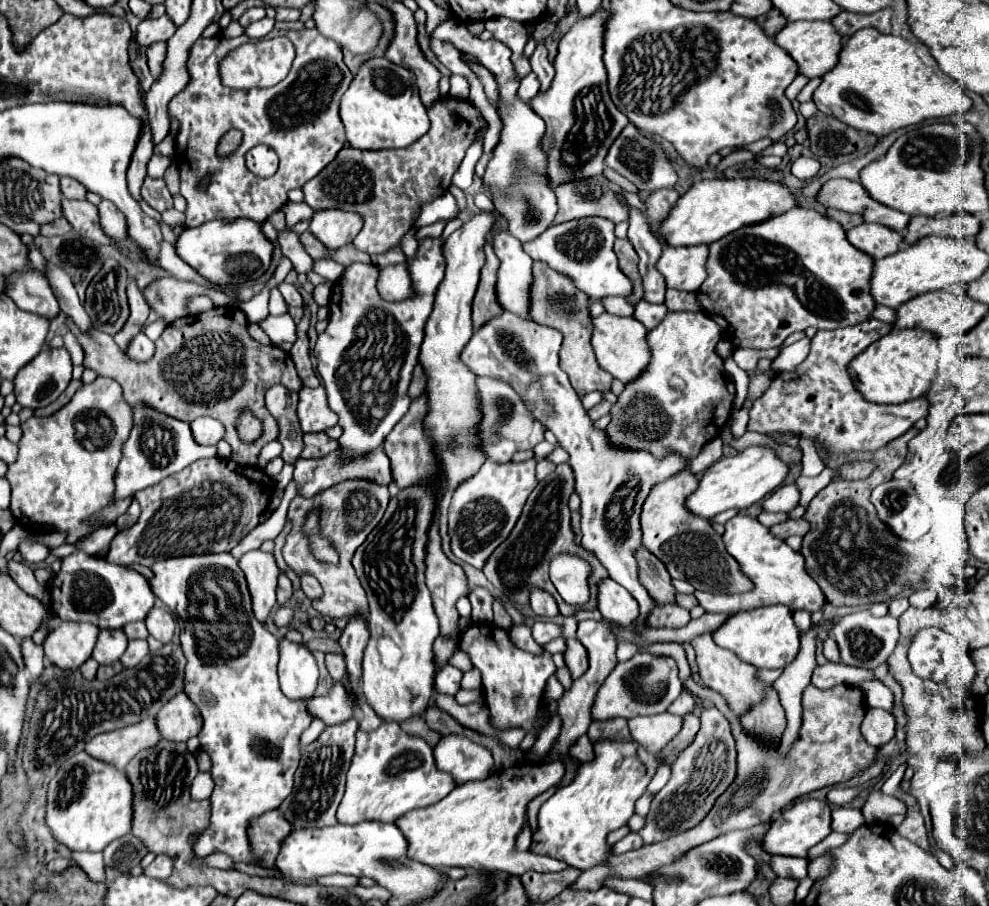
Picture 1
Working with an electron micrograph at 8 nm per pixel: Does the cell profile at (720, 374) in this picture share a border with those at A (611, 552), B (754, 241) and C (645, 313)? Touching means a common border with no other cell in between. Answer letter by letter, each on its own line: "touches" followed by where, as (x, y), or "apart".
A: touches (644, 450)
B: touches (714, 321)
C: touches (659, 323)

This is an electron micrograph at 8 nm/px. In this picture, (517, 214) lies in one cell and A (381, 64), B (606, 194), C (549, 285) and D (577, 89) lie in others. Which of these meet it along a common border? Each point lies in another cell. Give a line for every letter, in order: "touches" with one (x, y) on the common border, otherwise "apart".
A: apart
B: touches (556, 205)
C: apart
D: touches (541, 143)

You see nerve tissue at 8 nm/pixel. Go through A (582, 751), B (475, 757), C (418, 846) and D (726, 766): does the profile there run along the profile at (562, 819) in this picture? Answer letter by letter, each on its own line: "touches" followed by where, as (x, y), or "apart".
A: touches (594, 755)
B: apart
C: touches (549, 856)
D: touches (692, 740)

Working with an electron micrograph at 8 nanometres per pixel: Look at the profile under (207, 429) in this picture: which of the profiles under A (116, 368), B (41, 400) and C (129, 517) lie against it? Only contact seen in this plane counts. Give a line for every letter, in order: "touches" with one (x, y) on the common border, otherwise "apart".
A: touches (213, 418)
B: apart
C: apart

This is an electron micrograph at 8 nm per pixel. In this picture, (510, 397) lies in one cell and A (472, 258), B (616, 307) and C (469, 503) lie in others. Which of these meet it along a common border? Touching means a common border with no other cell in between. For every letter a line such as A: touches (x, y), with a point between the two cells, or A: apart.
A: touches (479, 419)
B: apart
C: touches (498, 462)

